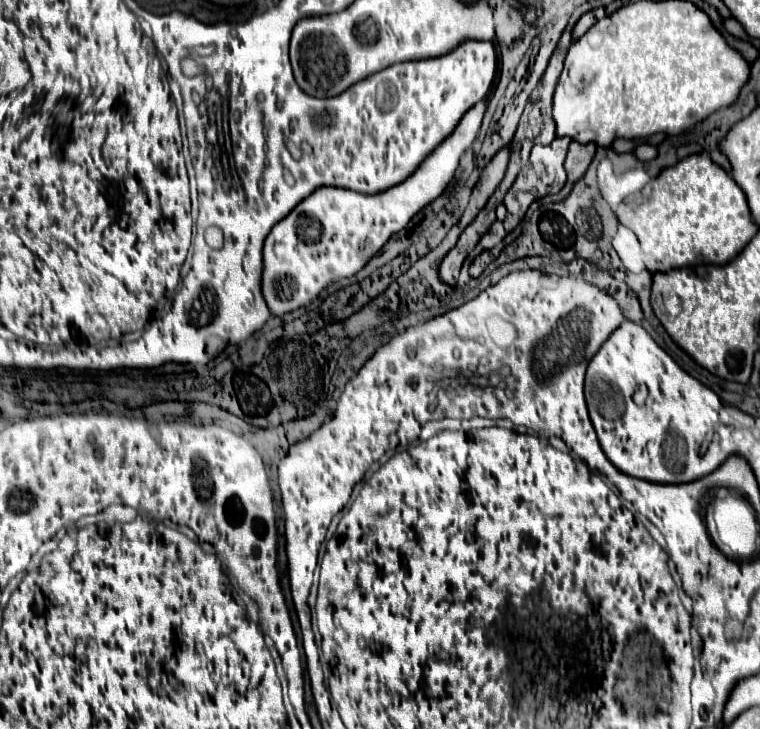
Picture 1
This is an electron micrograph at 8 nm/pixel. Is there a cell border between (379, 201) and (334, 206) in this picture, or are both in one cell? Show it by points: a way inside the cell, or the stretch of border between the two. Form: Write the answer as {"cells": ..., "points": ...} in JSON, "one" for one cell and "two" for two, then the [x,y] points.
{"cells":"one","points":[[356,201]]}

